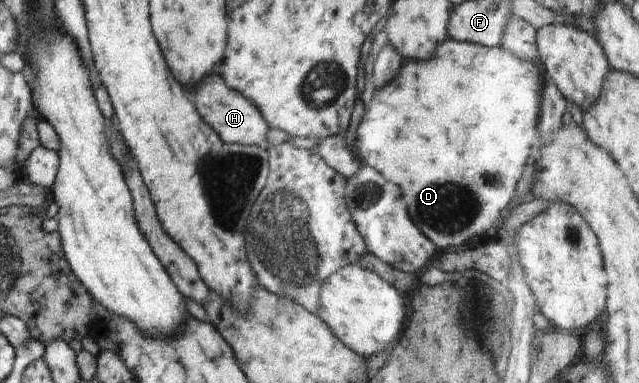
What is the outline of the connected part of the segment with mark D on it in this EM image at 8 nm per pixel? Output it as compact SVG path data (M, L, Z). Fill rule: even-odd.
M448 38L435 48L429 59L423 61L404 61L398 72L393 76L393 79L390 79L382 88L375 89L372 100L365 106L364 116L362 116L362 120L360 120L356 129L356 144L351 149L356 152L360 165L372 167L380 171L380 174L384 178L387 178L400 187L403 201L406 203L407 211L412 222L416 225L416 228L420 229L420 232L424 232L424 236L429 238L435 244L436 248L442 248L442 250L444 248L454 249L460 246L460 244L466 244L467 241L476 235L492 233L498 226L501 226L501 220L513 207L518 180L520 180L520 176L524 172L526 160L530 156L532 142L536 138L538 96L541 96L541 92L543 91L543 81L541 80L543 74L544 70L540 66L539 58L534 61L521 59L500 46L487 47L478 43L469 43ZM492 96L504 96L506 100L510 100L510 106L506 106L510 110L504 110L506 114L502 114L502 108L494 104L498 98L492 98Z

